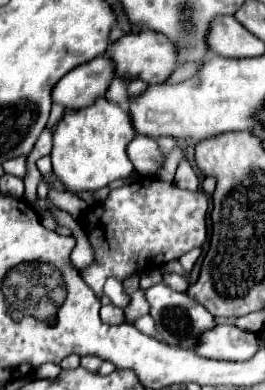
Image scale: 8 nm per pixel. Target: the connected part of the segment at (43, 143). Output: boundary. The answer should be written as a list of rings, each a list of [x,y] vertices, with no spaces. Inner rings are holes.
[[[44,128],[44,132],[40,134],[40,138],[38,138],[36,146],[34,146],[34,148],[32,148],[32,152],[28,154],[28,166],[30,166],[30,168],[34,168],[36,160],[38,160],[38,158],[42,158],[42,156],[48,156],[48,154],[50,154],[50,150],[52,150],[52,130],[50,130],[50,128]]]

